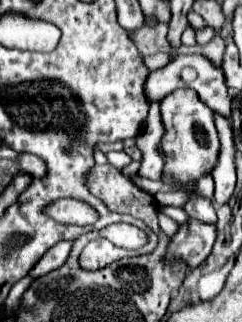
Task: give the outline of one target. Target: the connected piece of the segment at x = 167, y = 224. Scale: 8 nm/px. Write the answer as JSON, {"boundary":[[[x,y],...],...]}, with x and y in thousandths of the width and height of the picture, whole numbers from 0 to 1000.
{"boundary":[[[665,655],[653,668],[653,689],[661,711],[669,711],[669,717],[678,717],[694,736],[711,736],[711,730],[727,724],[727,711],[736,711],[736,693],[715,686],[702,674],[686,674],[686,668],[678,668],[678,661]]]}

